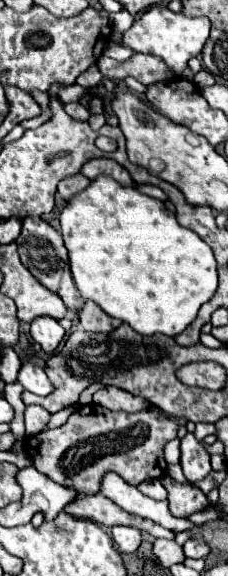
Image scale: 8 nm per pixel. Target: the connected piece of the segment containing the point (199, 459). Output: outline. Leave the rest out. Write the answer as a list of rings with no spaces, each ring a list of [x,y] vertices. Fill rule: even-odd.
[[[187,433],[181,439],[181,467],[185,477],[195,483],[209,475],[209,453],[201,447],[201,443],[193,437],[193,433]]]

